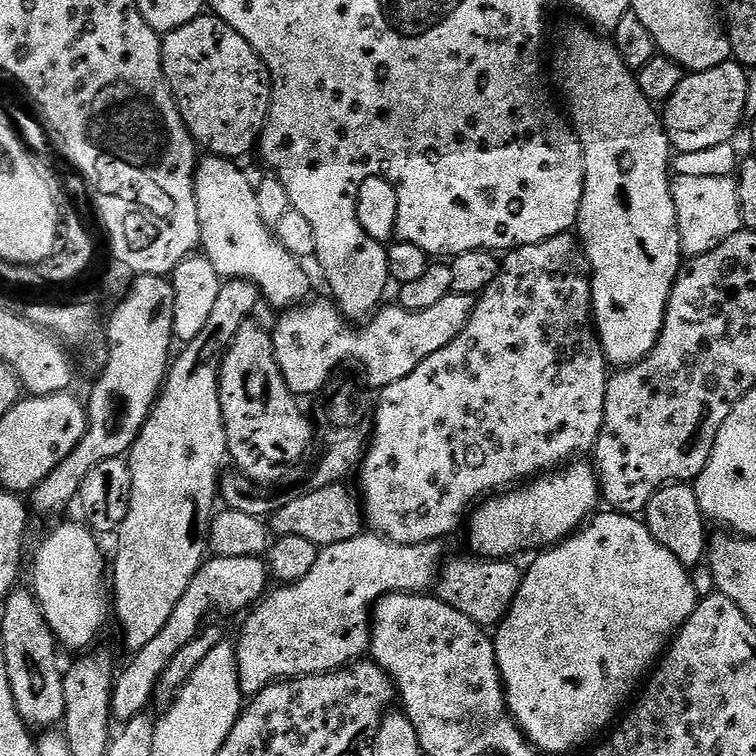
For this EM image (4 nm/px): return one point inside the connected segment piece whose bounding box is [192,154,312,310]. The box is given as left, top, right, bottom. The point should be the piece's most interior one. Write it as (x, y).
(233, 238)

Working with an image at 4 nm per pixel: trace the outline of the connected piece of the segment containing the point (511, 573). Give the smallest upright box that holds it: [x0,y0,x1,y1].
[436,559,523,628]

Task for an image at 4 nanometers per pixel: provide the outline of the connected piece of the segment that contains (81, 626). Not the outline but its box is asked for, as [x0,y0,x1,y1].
[31,523,110,650]

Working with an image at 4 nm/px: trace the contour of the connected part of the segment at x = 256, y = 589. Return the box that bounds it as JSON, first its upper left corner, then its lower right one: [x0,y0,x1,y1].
[111,556,270,722]

